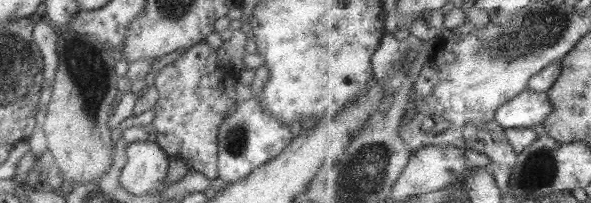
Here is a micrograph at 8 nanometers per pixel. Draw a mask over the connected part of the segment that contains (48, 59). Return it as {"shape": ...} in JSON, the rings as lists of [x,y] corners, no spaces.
{"shape":[[[46,17],[35,18],[32,27],[32,41],[41,53],[43,62],[43,86],[53,82],[57,68],[56,41],[57,29],[48,21]]]}

